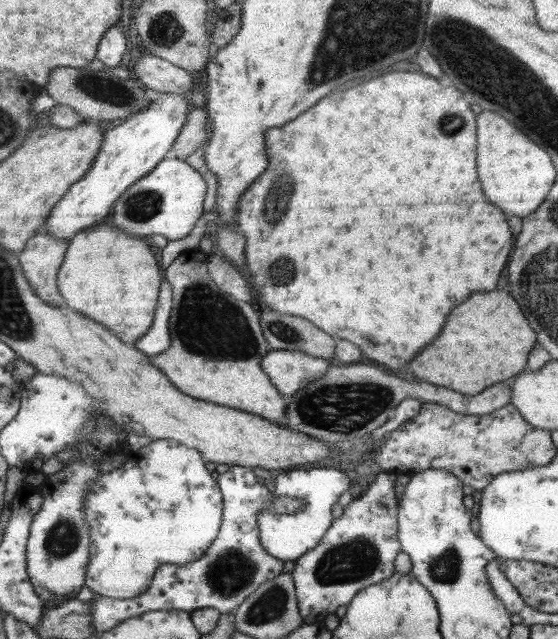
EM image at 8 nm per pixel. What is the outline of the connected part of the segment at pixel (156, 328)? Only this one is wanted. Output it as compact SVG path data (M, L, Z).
M163 278L160 281L157 309L155 309L155 319L153 325L149 327L147 333L142 335L134 346L147 356L154 356L164 352L171 345L169 335L169 316L172 310L172 289L169 282Z

